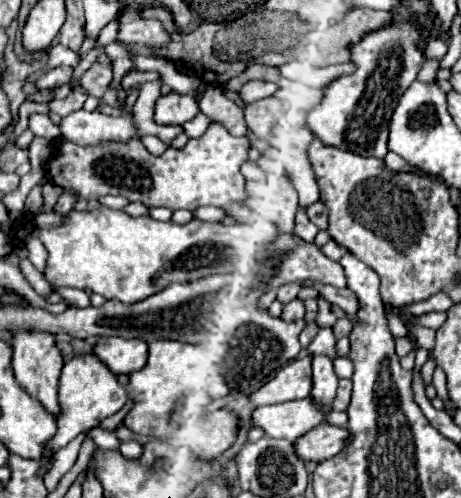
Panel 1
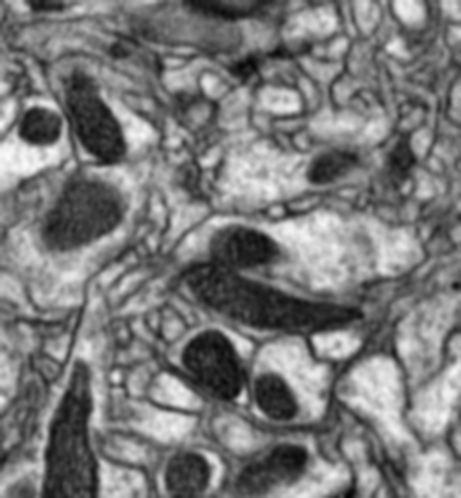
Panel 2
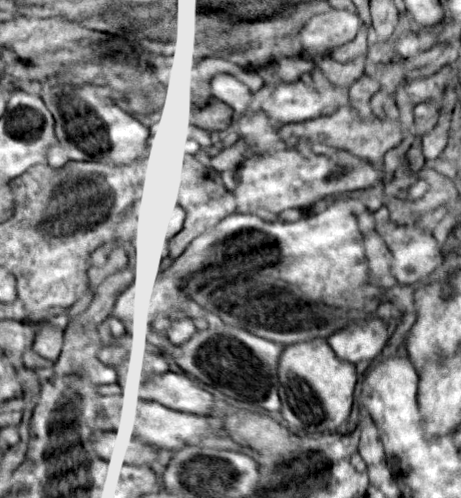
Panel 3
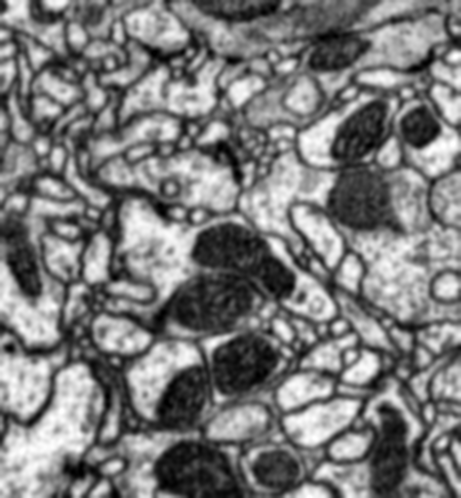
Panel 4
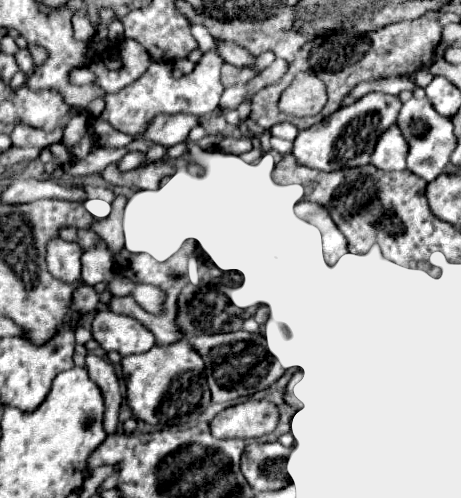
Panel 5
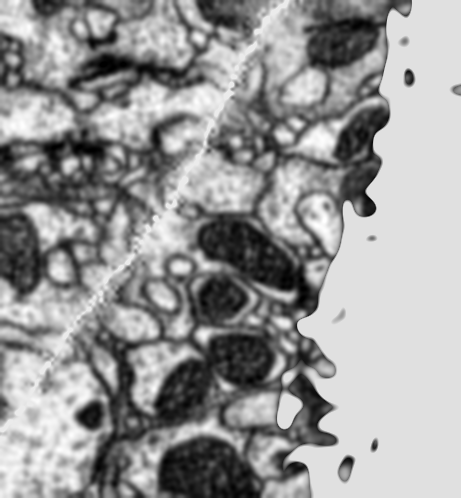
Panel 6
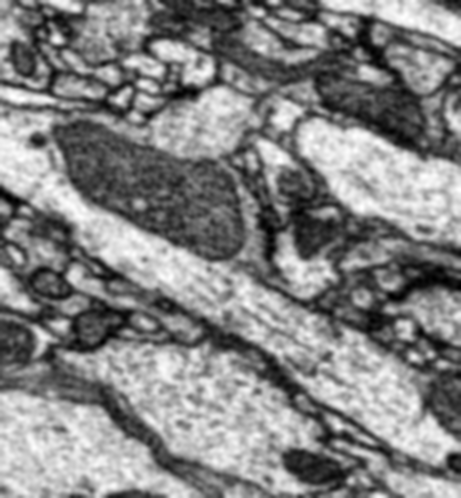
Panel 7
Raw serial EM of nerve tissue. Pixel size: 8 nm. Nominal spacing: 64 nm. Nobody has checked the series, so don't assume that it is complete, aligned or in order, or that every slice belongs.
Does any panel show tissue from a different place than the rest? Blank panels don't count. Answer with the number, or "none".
7

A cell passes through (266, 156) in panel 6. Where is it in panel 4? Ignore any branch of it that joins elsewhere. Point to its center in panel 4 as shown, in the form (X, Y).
(247, 171)

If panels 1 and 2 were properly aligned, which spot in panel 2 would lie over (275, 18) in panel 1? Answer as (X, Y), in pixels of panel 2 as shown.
(182, 10)

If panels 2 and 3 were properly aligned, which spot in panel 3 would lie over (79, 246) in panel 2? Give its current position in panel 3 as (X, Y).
(67, 244)

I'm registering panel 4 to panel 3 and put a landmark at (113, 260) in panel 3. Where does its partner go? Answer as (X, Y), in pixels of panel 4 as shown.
(336, 262)

